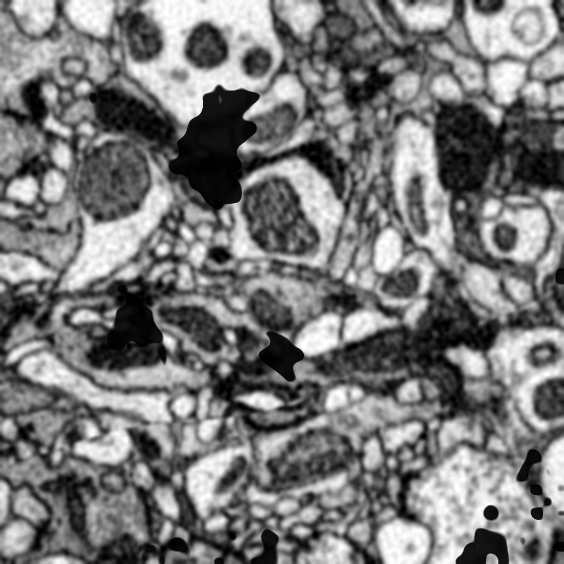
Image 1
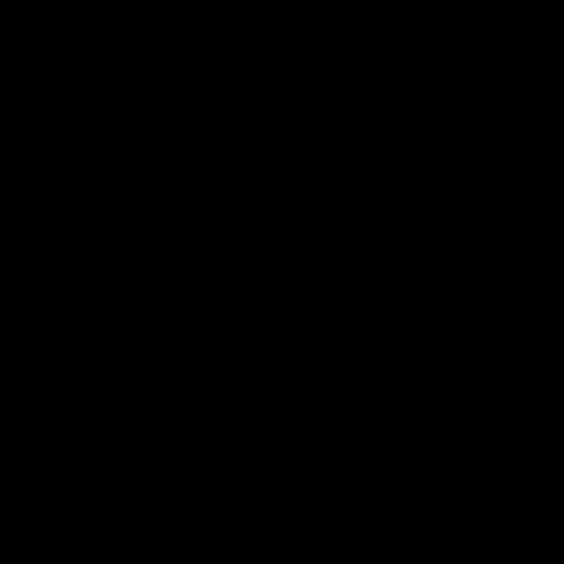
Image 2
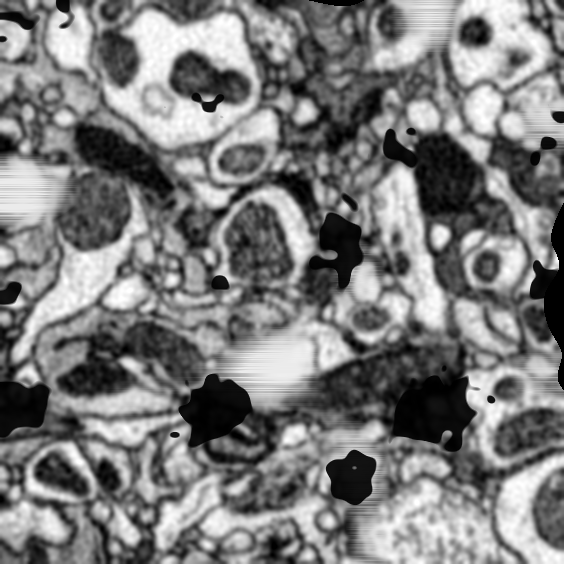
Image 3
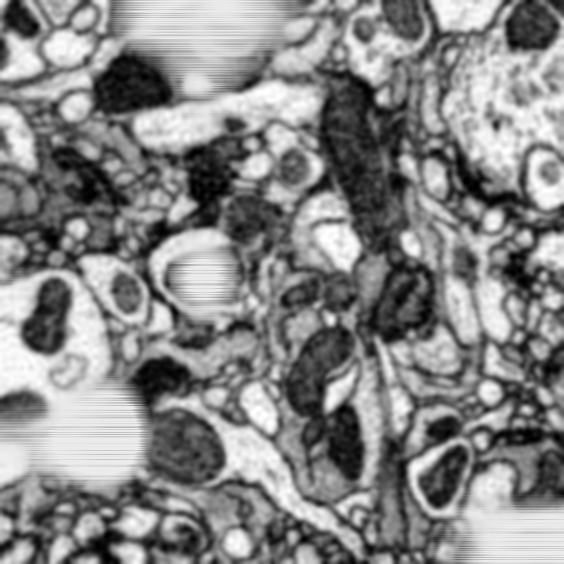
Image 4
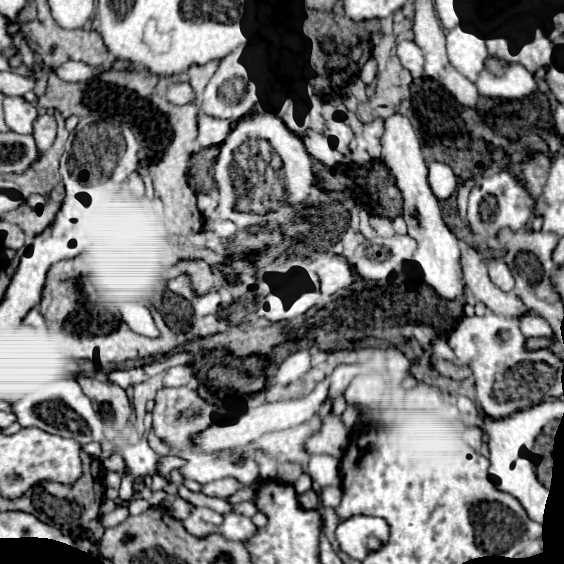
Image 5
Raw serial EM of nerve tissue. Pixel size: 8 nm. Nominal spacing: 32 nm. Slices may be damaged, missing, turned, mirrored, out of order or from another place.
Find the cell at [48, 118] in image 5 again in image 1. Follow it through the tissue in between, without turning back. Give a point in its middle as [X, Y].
[55, 186]

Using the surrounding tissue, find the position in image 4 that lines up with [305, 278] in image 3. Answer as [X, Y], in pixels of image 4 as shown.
[245, 230]

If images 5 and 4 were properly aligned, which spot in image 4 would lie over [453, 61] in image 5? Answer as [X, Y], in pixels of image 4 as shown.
[80, 62]

